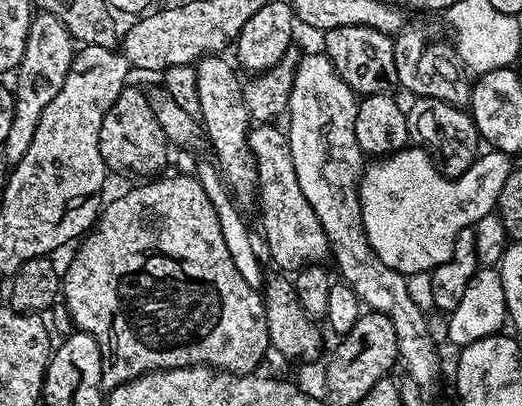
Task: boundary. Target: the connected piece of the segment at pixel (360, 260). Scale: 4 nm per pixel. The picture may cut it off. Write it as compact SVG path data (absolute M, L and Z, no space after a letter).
M323 53L300 56L287 112L291 161L295 161L295 177L299 177L299 189L303 189L303 197L307 197L311 209L315 209L315 217L319 217L319 225L323 225L323 233L327 233L329 254L332 262L337 262L337 271L341 274L338 276L349 284L350 289L361 298L362 304L368 310L383 313L391 321L391 325L395 325L395 337L399 341L397 353L403 367L405 363L408 378L415 386L428 389L436 385L437 378L441 375L441 359L437 356L437 347L433 344L432 337L429 336L429 323L405 284L408 283L406 276L379 261L363 229L359 194L363 153L359 149L359 141L355 141L355 113L358 102L358 96L341 80L337 70L333 68L333 62L327 56Z

